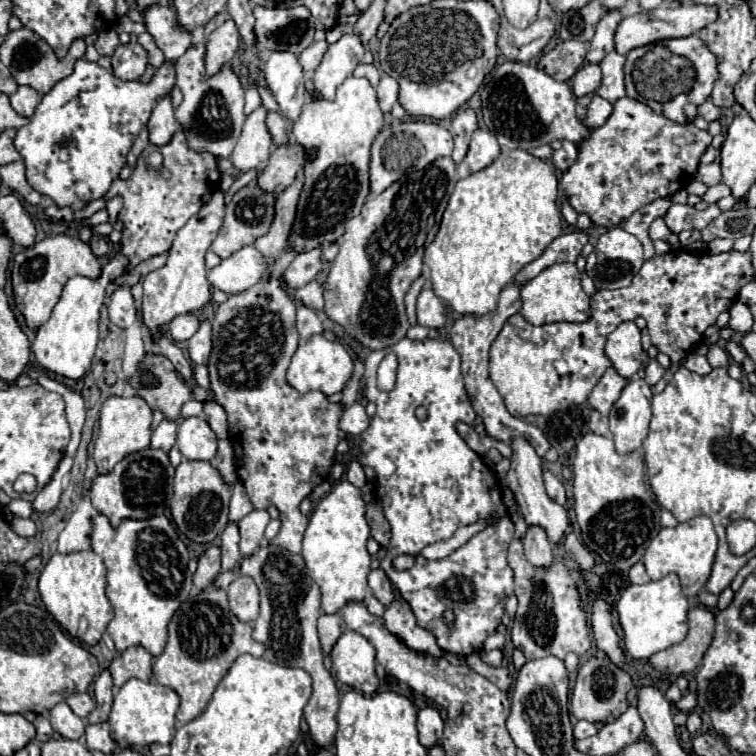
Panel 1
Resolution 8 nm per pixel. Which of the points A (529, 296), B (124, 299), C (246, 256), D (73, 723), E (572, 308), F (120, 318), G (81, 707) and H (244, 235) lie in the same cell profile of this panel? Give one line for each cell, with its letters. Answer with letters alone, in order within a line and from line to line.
A E
B F
C
D
G
H

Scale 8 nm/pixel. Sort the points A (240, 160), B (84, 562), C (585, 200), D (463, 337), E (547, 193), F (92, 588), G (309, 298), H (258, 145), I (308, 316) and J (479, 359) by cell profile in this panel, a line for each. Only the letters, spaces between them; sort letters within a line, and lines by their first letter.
A H
B F
C
D J
E
G
I

